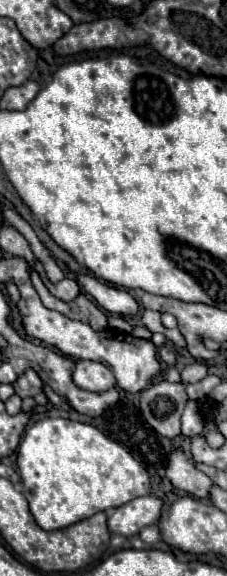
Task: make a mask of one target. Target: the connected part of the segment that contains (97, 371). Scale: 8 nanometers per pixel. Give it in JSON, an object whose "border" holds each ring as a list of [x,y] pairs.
{"border":[[[78,360],[72,380],[78,388],[90,390],[90,392],[104,392],[116,386],[114,374],[104,364],[92,362],[92,360]]]}

